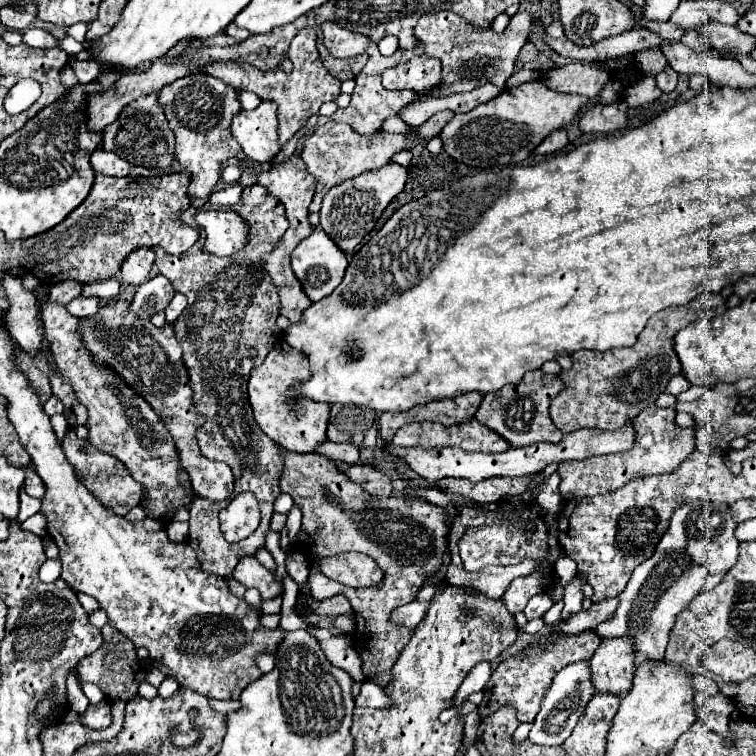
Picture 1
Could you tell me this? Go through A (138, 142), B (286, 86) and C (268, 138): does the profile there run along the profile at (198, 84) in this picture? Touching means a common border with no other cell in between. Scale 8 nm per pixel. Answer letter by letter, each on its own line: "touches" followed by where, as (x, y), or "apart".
A: touches (168, 123)
B: touches (220, 80)
C: touches (231, 131)

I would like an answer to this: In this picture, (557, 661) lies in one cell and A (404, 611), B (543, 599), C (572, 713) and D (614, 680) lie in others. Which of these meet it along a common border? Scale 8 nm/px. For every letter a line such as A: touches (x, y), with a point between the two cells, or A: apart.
A: apart
B: apart
C: touches (551, 684)
D: touches (597, 649)

